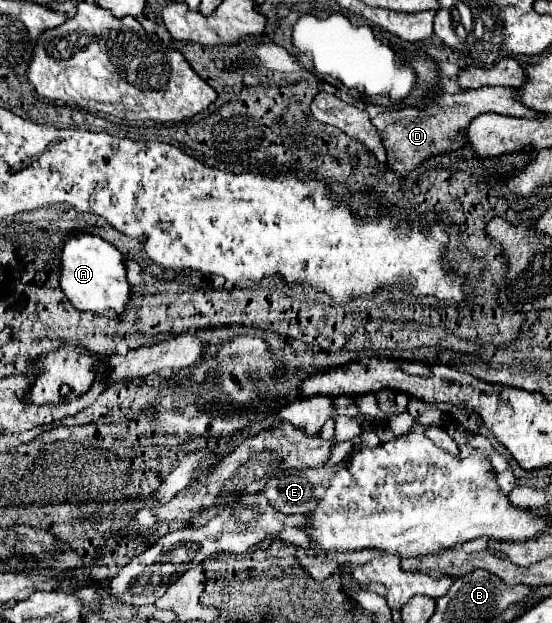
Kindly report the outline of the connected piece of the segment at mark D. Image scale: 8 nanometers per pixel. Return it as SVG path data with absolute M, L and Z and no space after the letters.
M484 86L478 90L464 90L460 94L442 94L434 106L428 106L422 110L420 108L382 110L380 114L372 118L372 124L378 128L382 144L386 148L388 170L394 170L400 176L406 176L430 156L440 156L440 154L462 148L462 142L464 142L462 132L468 128L468 124L476 116L486 114L486 112L496 112L504 116L520 116L520 118L534 118L536 114L536 110L530 110L528 106L522 106L522 102L518 102L516 88Z

